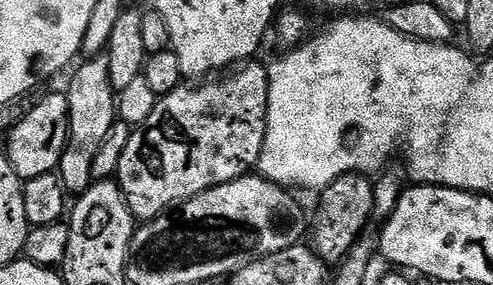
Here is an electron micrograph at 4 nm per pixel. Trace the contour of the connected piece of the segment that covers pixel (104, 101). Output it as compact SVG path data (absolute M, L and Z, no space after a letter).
M87 58L82 62L84 64L79 69L76 67L70 73L71 85L65 88L69 102L67 145L61 154L61 162L57 169L57 175L63 181L64 188L71 194L83 192L92 184L93 158L97 158L97 150L101 150L105 134L109 134L117 119L117 92L109 82L106 59Z

